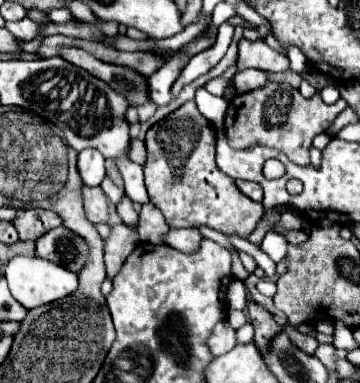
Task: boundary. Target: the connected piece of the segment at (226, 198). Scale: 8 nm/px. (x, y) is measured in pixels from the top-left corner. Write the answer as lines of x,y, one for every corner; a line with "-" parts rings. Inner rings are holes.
185,102
165,120
157,122
145,138
147,164
145,186
149,200
163,212
169,228
189,228
205,224
223,234
247,238
263,216
263,206
239,192
233,178
227,178
215,164
215,126
197,110
195,102

